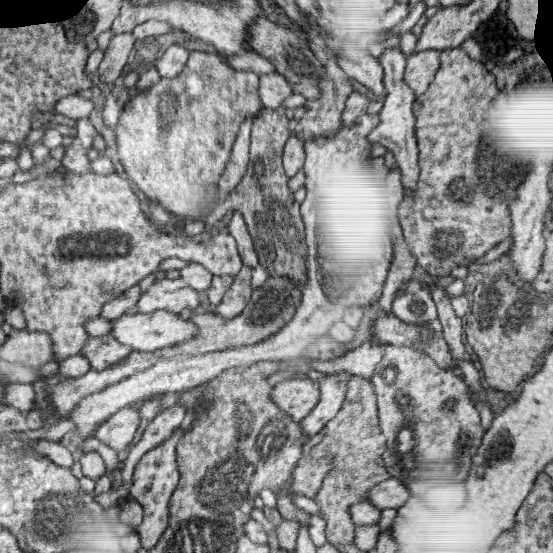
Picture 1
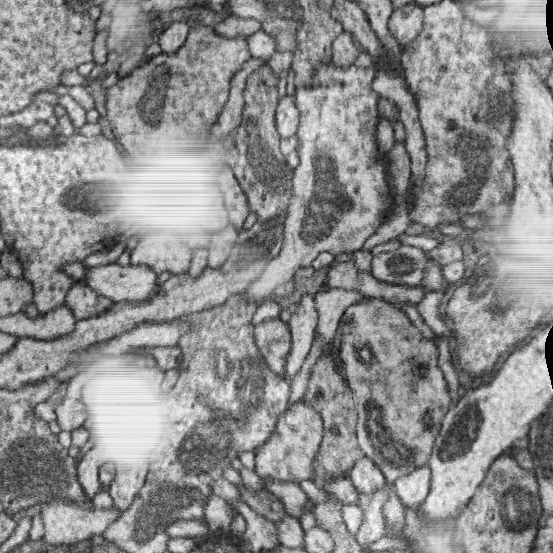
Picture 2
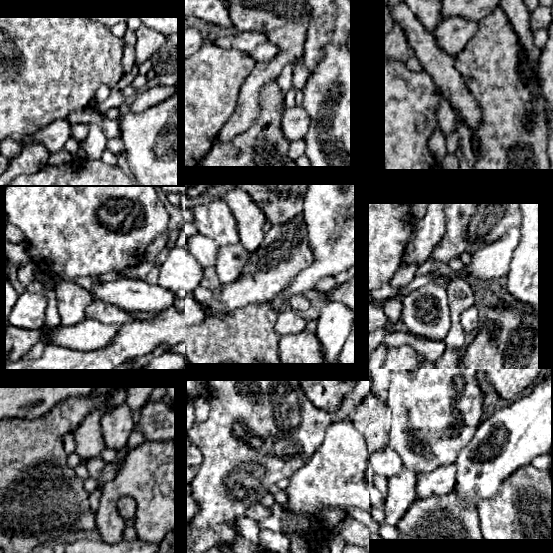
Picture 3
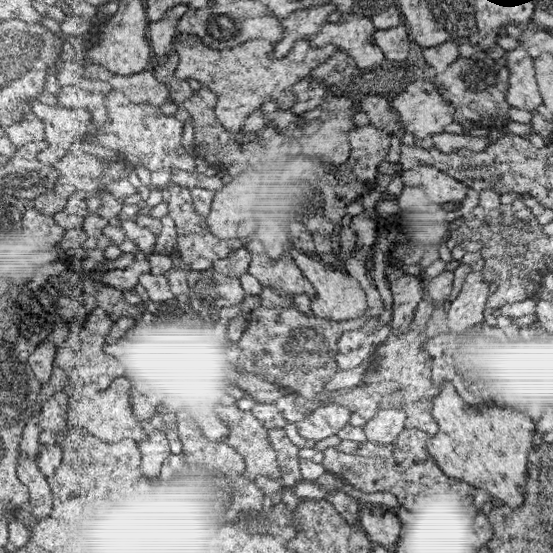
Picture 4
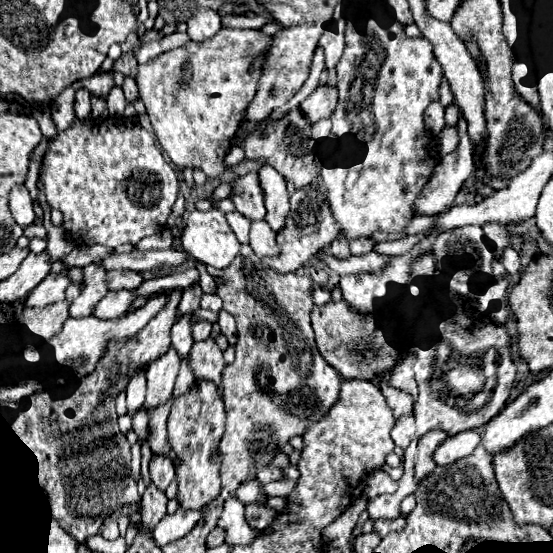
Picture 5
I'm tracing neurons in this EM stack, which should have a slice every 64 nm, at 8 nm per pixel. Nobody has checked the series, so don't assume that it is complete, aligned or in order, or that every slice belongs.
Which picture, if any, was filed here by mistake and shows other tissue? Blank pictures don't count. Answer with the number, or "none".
4

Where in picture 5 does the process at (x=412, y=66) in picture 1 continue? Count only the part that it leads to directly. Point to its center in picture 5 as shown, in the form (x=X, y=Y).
(x=443, y=3)

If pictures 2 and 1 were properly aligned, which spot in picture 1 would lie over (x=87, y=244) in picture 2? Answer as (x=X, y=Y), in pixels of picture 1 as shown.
(x=97, y=296)

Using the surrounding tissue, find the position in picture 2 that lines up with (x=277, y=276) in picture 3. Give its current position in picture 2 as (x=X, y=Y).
(x=262, y=263)

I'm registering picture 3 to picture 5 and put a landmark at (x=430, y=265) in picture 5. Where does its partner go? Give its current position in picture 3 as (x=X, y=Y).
(x=401, y=322)

